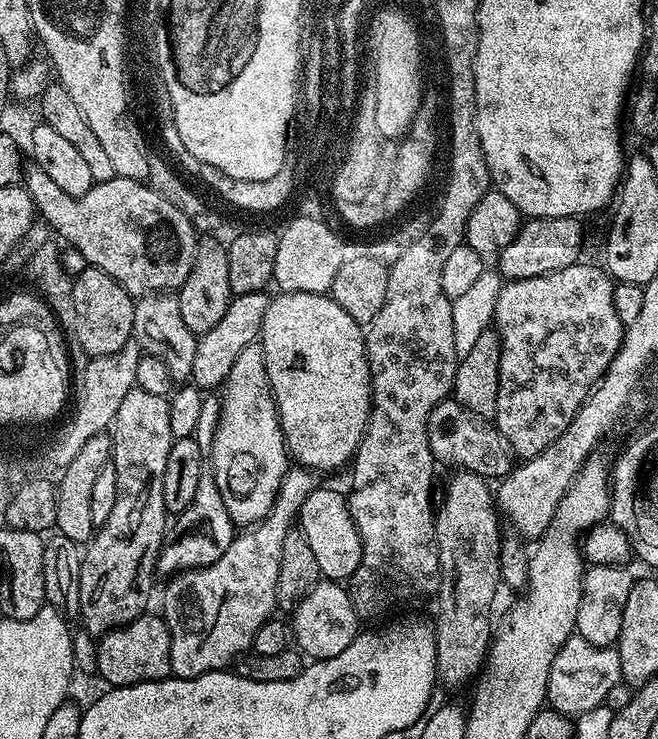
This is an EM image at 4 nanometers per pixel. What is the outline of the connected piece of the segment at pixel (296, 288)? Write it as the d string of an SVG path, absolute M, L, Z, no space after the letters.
M296 216L279 233L276 241L278 254L274 254L272 280L280 292L305 292L306 294L328 294L338 270L342 270L346 259L344 240L323 219Z

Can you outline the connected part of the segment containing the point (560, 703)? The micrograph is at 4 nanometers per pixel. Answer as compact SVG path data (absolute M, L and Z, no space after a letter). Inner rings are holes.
M573 634L555 655L548 679L547 705L555 712L576 718L605 703L608 691L621 683L621 663L615 647L600 648Z

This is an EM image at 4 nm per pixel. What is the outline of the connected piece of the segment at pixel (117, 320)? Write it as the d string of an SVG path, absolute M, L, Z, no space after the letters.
M91 266L75 273L72 284L76 315L74 340L81 351L93 357L109 356L122 350L122 346L133 339L134 297L117 280L110 278L110 274Z

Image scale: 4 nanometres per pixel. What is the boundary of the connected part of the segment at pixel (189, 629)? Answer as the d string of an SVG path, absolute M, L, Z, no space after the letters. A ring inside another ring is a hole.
M289 467L288 473L282 478L282 486L278 486L278 494L276 501L272 503L272 509L266 513L260 523L241 531L232 541L230 550L226 550L226 554L219 556L210 566L179 573L167 581L168 585L164 588L162 615L170 630L170 662L173 677L189 680L207 672L227 669L233 661L251 649L254 634L258 634L258 626L267 622L278 608L275 587L278 583L282 542L285 541L286 534L299 517L302 502L310 498L310 494L317 486L318 476L312 469Z

